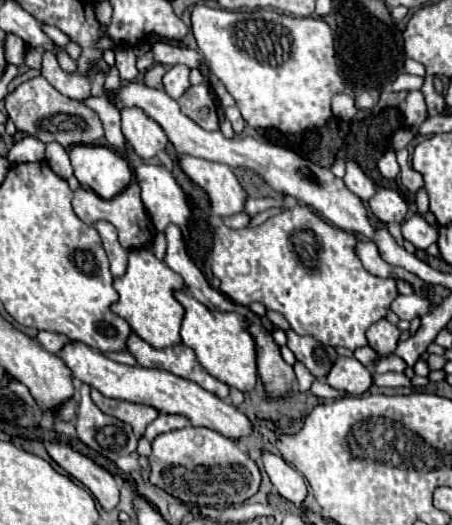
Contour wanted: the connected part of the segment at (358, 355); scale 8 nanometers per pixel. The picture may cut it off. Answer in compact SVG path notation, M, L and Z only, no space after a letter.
M369 346L358 348L354 351L354 357L367 366L376 360L376 352Z

